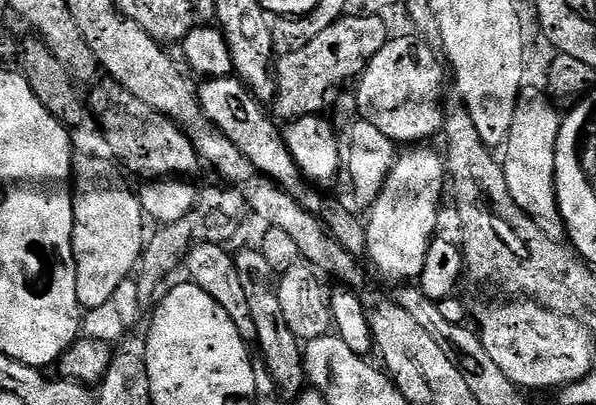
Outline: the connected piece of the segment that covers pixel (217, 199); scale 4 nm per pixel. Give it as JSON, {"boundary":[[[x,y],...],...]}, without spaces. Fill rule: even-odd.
{"boundary":[[[220,186],[209,187],[205,190],[202,188],[198,192],[196,206],[179,221],[160,226],[157,229],[158,232],[148,238],[145,249],[137,262],[137,270],[133,275],[137,283],[139,305],[142,309],[149,309],[154,306],[159,285],[169,273],[182,264],[194,244],[220,243],[223,245],[236,235],[245,215],[247,216],[248,207],[240,190]]]}

